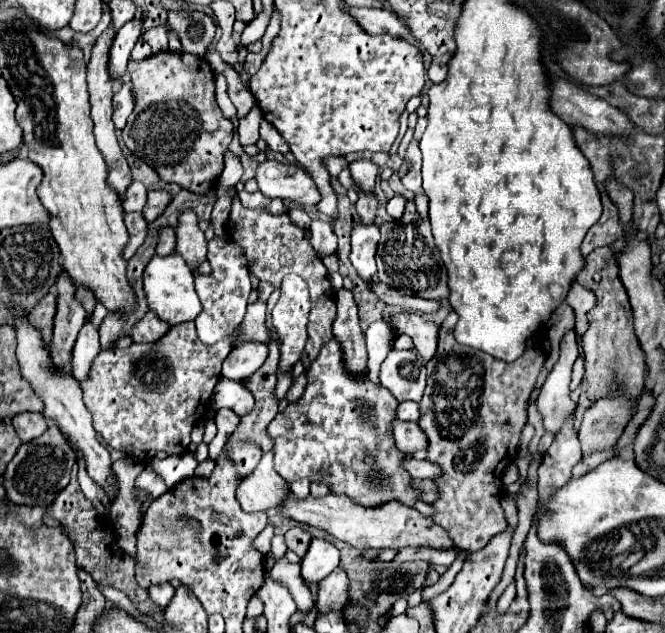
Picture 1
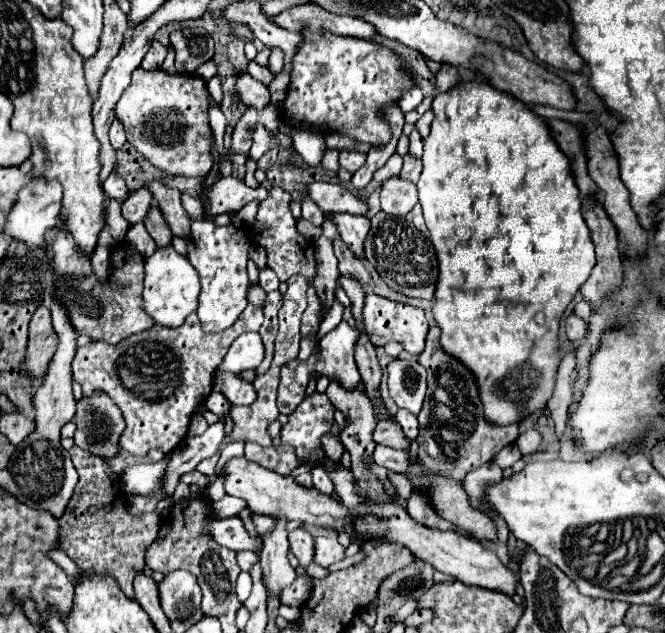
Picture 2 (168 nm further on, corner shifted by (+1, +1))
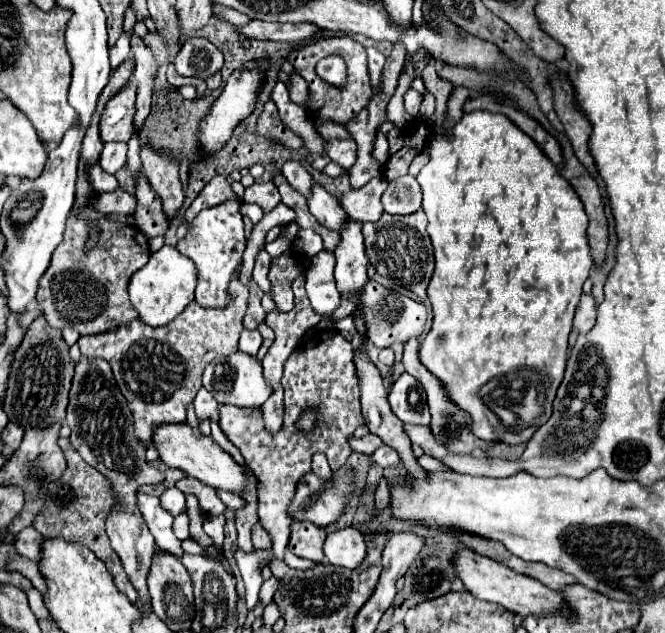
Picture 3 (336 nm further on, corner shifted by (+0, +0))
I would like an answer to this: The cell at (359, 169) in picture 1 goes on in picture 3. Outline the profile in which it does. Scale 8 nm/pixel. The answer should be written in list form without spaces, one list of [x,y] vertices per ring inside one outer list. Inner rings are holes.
[[[354,139],[326,141],[326,153],[334,163],[338,163],[344,169],[350,169],[356,163],[356,141]]]

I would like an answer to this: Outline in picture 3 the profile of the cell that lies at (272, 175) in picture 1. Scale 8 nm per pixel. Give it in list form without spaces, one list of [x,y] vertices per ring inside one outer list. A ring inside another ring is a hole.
[[[384,175],[374,177],[364,187],[342,193],[338,197],[338,203],[348,213],[348,217],[354,221],[360,221],[360,223],[376,221],[376,219],[380,219],[380,215],[384,211],[382,203],[380,203],[380,195],[384,193],[386,185],[388,185],[388,181]]]

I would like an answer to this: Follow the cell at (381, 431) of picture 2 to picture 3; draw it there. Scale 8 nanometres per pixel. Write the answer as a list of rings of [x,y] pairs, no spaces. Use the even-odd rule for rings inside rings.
[[[368,433],[368,435],[360,437],[360,439],[350,437],[348,441],[350,441],[352,451],[356,451],[356,453],[364,453],[364,455],[374,453],[378,447],[382,447],[382,445],[384,445],[384,441],[382,441],[378,435],[372,435],[372,433]]]

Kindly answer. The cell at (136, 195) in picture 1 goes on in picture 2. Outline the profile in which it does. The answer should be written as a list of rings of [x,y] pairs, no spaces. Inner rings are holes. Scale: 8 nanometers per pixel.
[[[115,172],[109,174],[109,178],[103,184],[103,190],[107,192],[109,198],[117,198],[117,200],[125,200],[125,196],[129,192],[127,186],[125,186],[125,180],[119,174],[115,174]]]

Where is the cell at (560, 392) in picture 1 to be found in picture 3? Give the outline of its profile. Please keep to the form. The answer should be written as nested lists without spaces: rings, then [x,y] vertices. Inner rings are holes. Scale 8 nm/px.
[[[582,295],[576,313],[574,313],[574,321],[572,321],[572,329],[578,333],[588,333],[594,327],[596,321],[596,305],[594,305],[594,297],[592,295]]]

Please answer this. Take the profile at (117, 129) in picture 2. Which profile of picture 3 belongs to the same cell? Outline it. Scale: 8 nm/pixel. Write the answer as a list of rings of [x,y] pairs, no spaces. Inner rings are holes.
[[[106,143],[100,155],[100,167],[114,175],[126,163],[126,151],[126,143]]]

